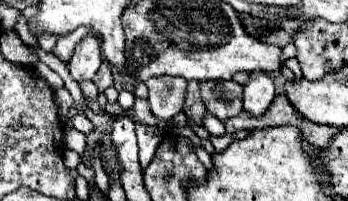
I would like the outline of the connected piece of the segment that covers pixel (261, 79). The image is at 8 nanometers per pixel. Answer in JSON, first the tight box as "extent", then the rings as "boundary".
{"extent":[244,74,274,118],"boundary":[[[250,74],[250,82],[244,86],[244,110],[254,118],[260,118],[274,100],[274,82],[268,74]]]}

